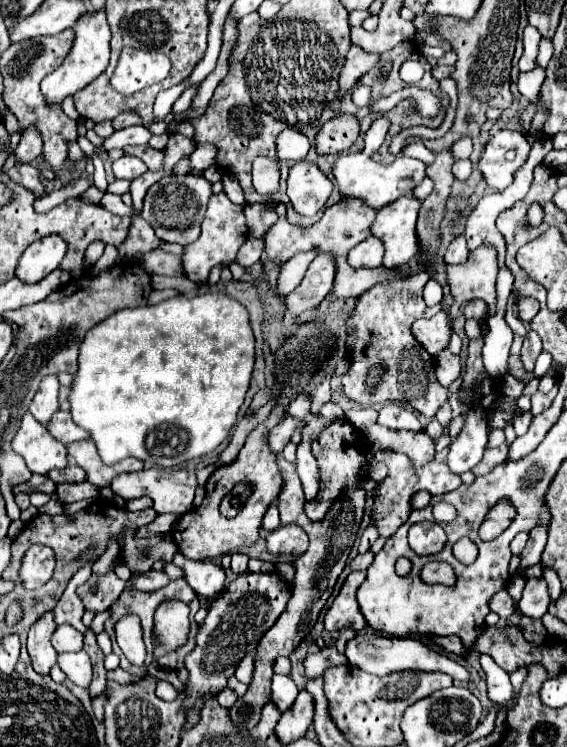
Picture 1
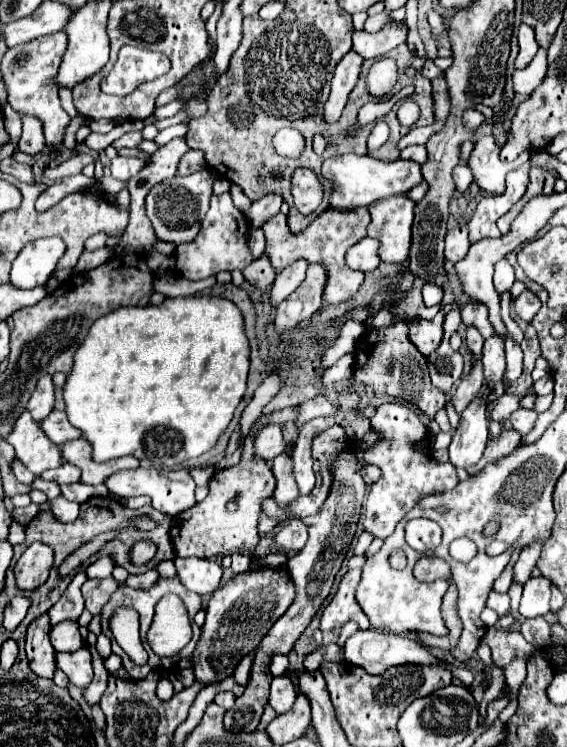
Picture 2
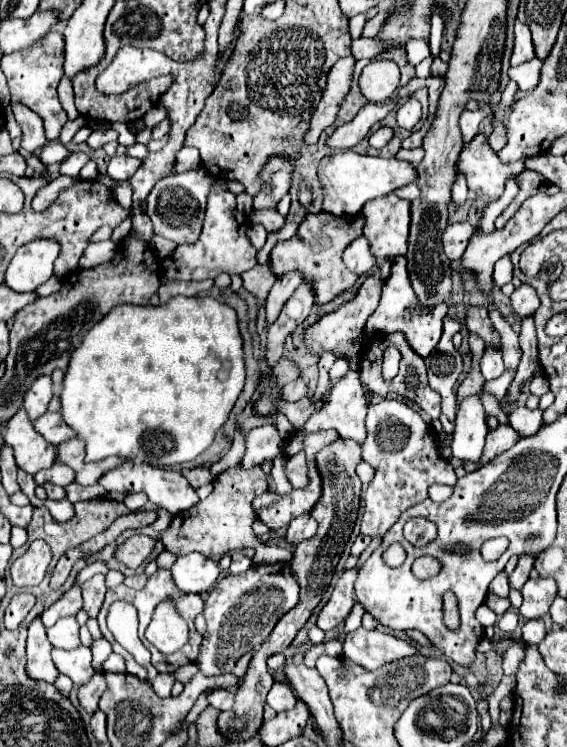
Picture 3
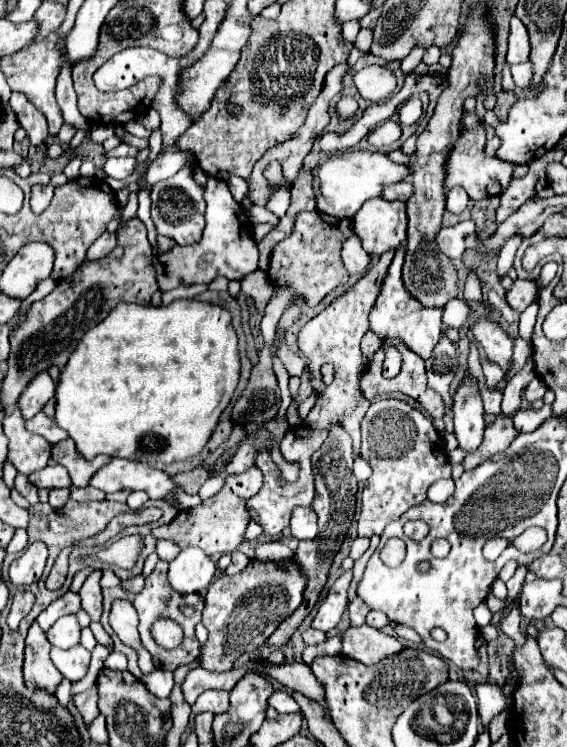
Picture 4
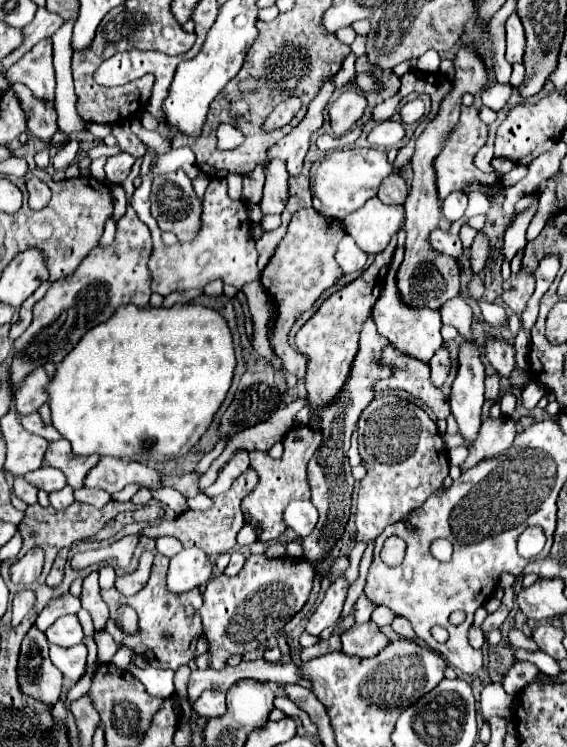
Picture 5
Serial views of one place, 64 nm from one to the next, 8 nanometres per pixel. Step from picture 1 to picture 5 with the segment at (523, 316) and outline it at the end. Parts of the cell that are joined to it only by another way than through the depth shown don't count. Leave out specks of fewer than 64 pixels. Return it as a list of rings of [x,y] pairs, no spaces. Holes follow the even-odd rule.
[[[520,270],[518,274],[512,274],[508,280],[504,280],[502,302],[516,314],[522,314],[532,292],[534,292],[534,274],[526,274],[524,270]]]

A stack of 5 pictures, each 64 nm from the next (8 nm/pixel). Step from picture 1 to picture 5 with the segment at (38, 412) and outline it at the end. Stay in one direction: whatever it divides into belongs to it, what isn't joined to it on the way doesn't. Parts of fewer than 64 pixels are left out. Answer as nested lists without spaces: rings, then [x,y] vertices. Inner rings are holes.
[[[36,368],[36,372],[30,372],[24,382],[18,384],[16,388],[16,412],[26,416],[26,414],[32,414],[36,412],[46,400],[48,400],[48,394],[44,392],[44,386],[48,384],[48,376],[44,372],[44,368]]]

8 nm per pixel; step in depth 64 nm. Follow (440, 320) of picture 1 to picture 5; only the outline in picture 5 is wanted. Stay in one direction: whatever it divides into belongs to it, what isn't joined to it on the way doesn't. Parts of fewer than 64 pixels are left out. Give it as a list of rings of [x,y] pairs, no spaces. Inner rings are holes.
[[[404,230],[398,232],[398,248],[394,252],[392,266],[388,270],[384,290],[382,290],[378,302],[372,308],[372,316],[374,316],[374,322],[378,326],[378,332],[382,336],[386,336],[394,344],[396,350],[400,350],[400,352],[404,352],[404,354],[408,354],[412,358],[418,358],[422,362],[430,362],[430,358],[434,356],[434,352],[444,342],[442,336],[440,336],[440,326],[442,326],[440,312],[428,310],[428,308],[408,308],[406,304],[402,304],[398,288],[396,288],[396,272],[398,272],[398,266],[402,262],[402,256],[404,256]]]

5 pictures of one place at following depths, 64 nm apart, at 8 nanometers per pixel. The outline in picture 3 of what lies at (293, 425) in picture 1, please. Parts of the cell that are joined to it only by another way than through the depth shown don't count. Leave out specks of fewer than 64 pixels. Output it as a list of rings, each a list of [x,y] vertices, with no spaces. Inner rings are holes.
[[[274,426],[252,428],[246,434],[246,452],[240,460],[240,468],[258,466],[266,458],[276,458],[282,452],[282,438]]]

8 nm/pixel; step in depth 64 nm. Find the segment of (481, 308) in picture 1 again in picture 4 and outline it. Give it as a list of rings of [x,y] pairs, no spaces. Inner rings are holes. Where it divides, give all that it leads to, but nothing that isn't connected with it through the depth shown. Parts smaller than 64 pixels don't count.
[[[480,318],[474,322],[472,332],[476,340],[482,344],[486,358],[494,364],[498,364],[504,372],[510,370],[512,362],[512,340],[508,334],[502,332],[502,328],[492,318]]]

